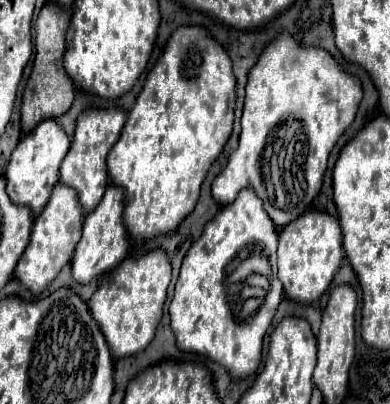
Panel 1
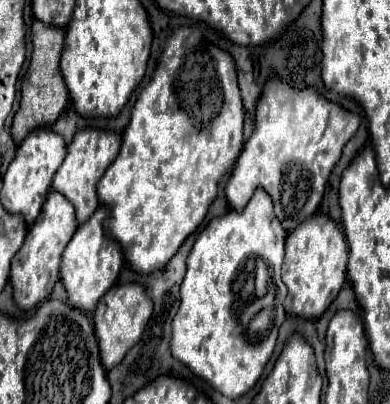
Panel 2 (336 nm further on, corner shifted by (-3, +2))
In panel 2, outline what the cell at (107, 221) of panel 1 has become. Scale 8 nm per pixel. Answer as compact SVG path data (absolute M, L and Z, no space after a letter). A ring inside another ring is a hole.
M100 206L88 222L78 226L74 238L70 240L68 248L62 254L62 266L60 266L60 278L68 292L68 304L76 306L84 312L92 312L96 308L96 302L112 288L116 282L124 256L120 250L120 244L106 232L104 222L110 218L110 212L106 206Z

